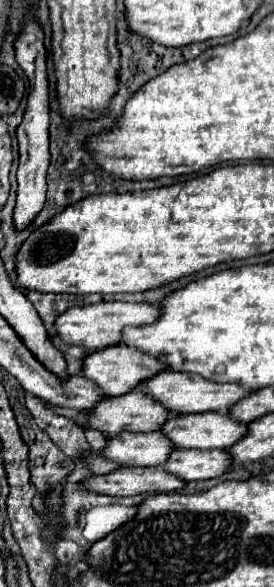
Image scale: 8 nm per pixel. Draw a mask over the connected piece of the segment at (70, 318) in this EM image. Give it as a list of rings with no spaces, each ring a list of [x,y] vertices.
[[[108,301],[108,303],[94,303],[86,307],[72,307],[64,315],[56,319],[58,335],[68,345],[80,345],[90,351],[98,351],[110,345],[122,343],[122,331],[124,327],[144,327],[154,323],[154,319],[160,317],[158,305],[148,303],[122,303],[122,301]]]

